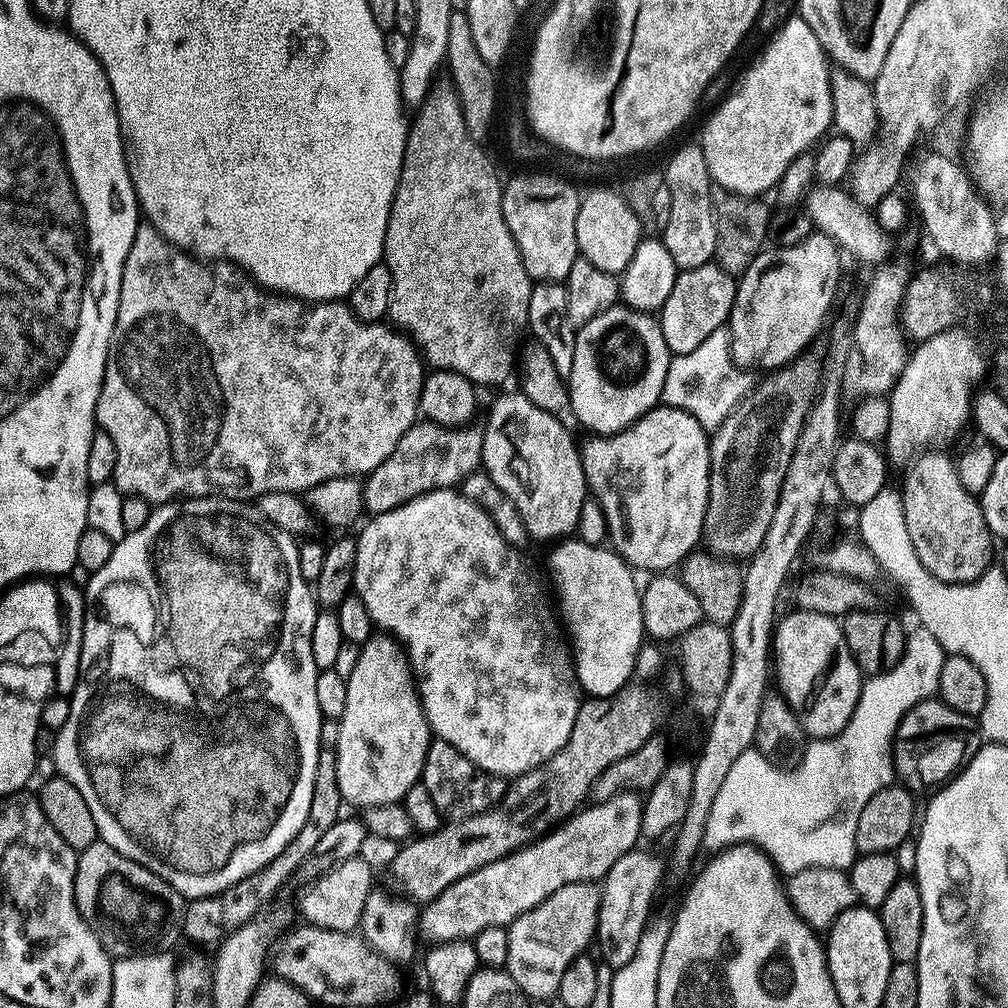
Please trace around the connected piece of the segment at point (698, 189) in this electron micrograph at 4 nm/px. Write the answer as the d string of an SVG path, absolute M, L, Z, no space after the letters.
M699 143L684 144L662 168L666 186L670 186L670 222L662 239L677 269L709 263L716 254L716 215L712 212L712 175L706 166L706 154Z

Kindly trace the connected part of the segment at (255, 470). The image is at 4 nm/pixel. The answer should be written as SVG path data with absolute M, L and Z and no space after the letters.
M144 222L134 234L134 242L130 246L130 254L126 254L122 270L118 314L108 347L104 381L96 403L96 422L99 431L114 438L118 466L114 466L112 480L125 496L141 496L153 506L167 504L177 498L197 496L218 496L248 502L268 492L304 494L309 488L330 478L367 477L369 472L390 458L402 434L417 423L425 375L426 365L420 349L395 327L384 322L359 320L344 302L309 302L279 292L269 292L236 264L226 260L209 262L197 258L169 244L154 225Z

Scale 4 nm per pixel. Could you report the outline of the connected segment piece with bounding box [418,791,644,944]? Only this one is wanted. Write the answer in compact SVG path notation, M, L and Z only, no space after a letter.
M635 791L618 793L608 801L589 803L540 839L446 886L438 898L423 905L418 916L419 935L437 944L471 940L486 930L486 926L514 923L519 916L550 898L550 894L562 890L562 886L603 881L610 866L639 845L636 843L643 828L644 800Z

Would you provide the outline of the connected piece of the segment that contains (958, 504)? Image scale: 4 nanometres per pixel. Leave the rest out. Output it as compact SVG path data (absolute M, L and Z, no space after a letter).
M925 450L911 461L908 473L904 476L904 513L906 514L906 530L910 530L910 542L914 542L914 550L918 550L918 562L947 584L969 584L982 575L993 563L992 544L994 537L986 526L986 518L980 509L979 499L958 482L958 474L953 457L947 456L944 450Z

